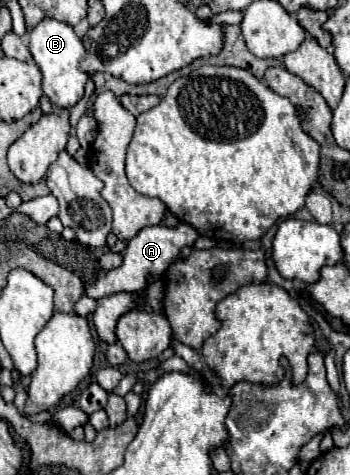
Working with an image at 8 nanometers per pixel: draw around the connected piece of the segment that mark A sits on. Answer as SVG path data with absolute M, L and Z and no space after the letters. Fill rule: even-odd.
M163 224L157 226L149 226L137 232L135 238L129 240L125 252L123 252L123 264L115 270L109 270L101 280L93 282L93 284L85 284L85 294L91 298L103 298L115 292L139 292L145 288L147 284L147 272L161 276L165 272L165 268L179 258L179 250L187 244L193 247L195 241L199 237L197 230L189 224L179 224L177 228L167 228Z

